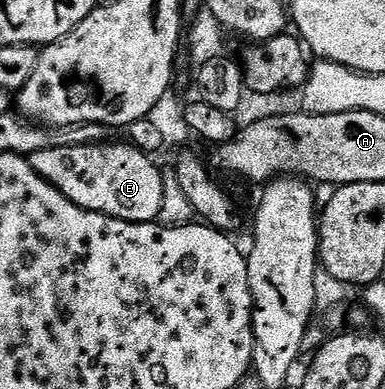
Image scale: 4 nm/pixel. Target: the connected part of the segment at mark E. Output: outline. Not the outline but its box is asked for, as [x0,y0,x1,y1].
[29,142,165,223]

